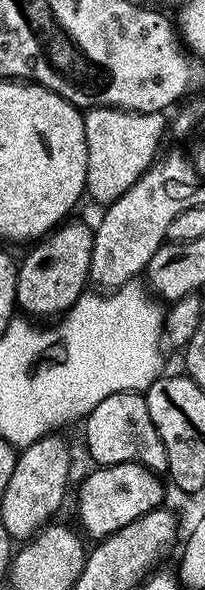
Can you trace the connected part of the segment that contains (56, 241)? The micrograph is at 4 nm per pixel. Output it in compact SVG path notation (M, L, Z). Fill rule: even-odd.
M68 219L59 227L52 230L43 239L37 240L31 246L32 249L24 257L24 262L16 269L16 303L21 310L25 309L27 316L56 317L68 312L78 297L84 293L90 281L92 271L92 256L94 255L94 239L96 238L93 226L84 221L72 221Z

